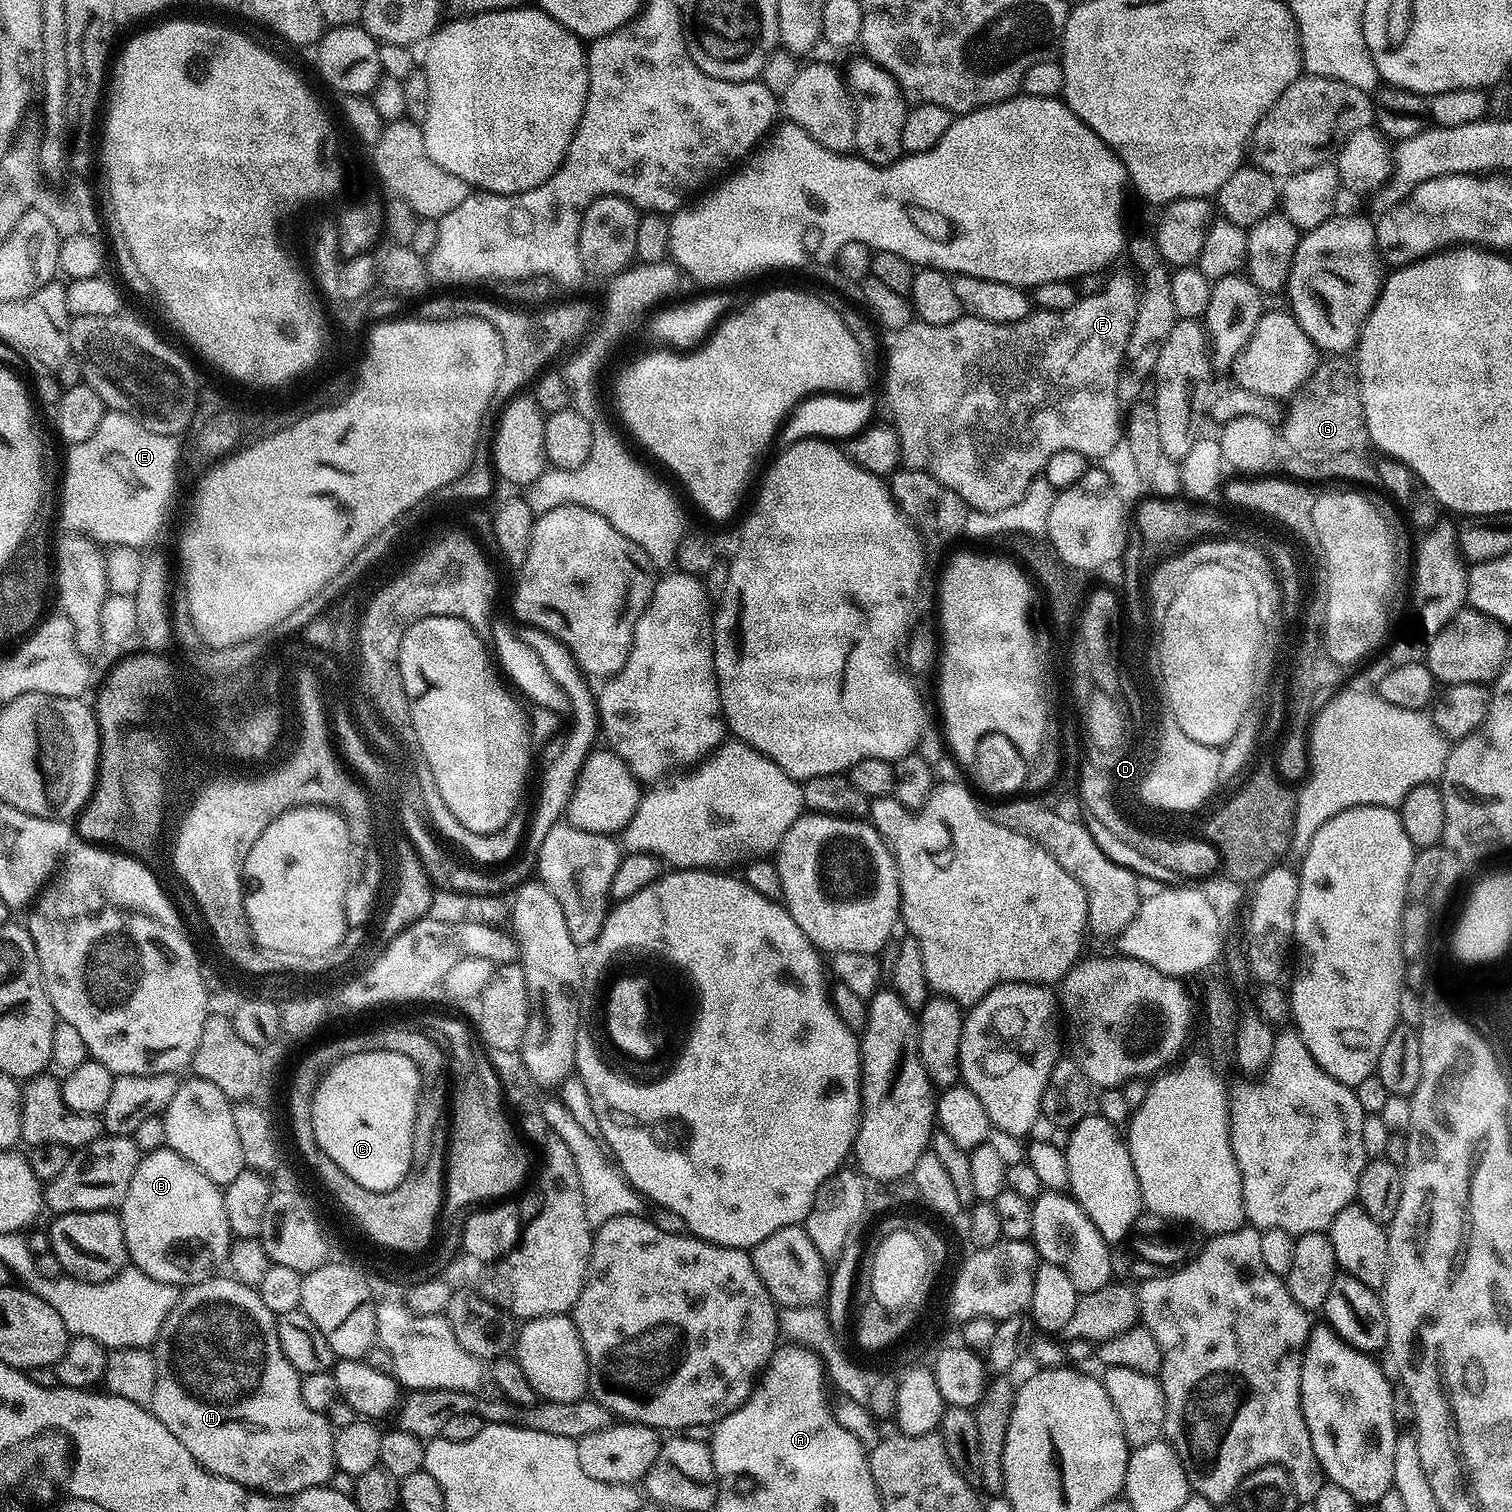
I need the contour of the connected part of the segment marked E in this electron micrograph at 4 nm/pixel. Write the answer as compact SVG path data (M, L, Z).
M105 411L102 422L98 422L98 430L86 438L86 442L78 442L67 449L68 461L64 464L64 501L60 504L60 520L65 524L67 531L72 534L89 536L101 546L134 546L143 549L144 544L148 544L160 532L160 527L164 524L164 519L168 516L168 507L172 504L172 499L176 496L176 471L182 468L182 444L177 437L167 436L166 434L154 434L154 430L146 430L142 422L138 422L132 416L124 412Z

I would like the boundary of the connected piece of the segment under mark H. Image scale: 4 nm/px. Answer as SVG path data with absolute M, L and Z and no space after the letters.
M228 1274L220 1275L213 1275L200 1284L185 1287L179 1293L176 1305L172 1307L170 1314L166 1314L154 1345L156 1381L150 1410L156 1415L158 1422L162 1422L162 1426L166 1426L166 1430L170 1430L170 1434L174 1434L174 1438L178 1438L178 1442L182 1442L182 1446L186 1446L186 1450L194 1454L196 1461L206 1471L238 1482L243 1488L251 1488L253 1492L262 1492L265 1496L293 1496L307 1488L327 1485L333 1472L337 1471L334 1462L334 1429L325 1413L309 1410L306 1402L302 1402L301 1375L294 1370L294 1366L290 1366L290 1362L286 1362L286 1354L282 1354L282 1346L278 1346L277 1316L266 1310L266 1302L262 1302L259 1291L253 1285L233 1280Z

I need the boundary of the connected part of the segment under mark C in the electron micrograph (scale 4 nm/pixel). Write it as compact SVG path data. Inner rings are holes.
M368 1052L354 1054L350 1058L342 1058L342 1062L334 1065L320 1079L320 1085L314 1094L314 1102L312 1103L312 1129L314 1130L316 1145L340 1169L349 1172L350 1177L354 1178L354 1182L358 1182L358 1186L366 1186L366 1190L374 1190L375 1192L394 1190L394 1186L398 1186L403 1178L405 1178L407 1171L410 1170L409 1141L412 1139L412 1131L414 1130L414 1118L418 1115L416 1103L418 1102L419 1092L420 1074L415 1068L414 1062L410 1062L410 1058L406 1058L402 1054L398 1054L397 1052Z

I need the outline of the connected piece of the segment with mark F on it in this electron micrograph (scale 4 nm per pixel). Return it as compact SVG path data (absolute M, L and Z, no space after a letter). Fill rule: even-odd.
M1131 275L1129 276L1109 279L1102 291L1077 299L1076 304L1070 306L1070 310L1036 310L1017 324L995 324L977 316L962 314L946 326L913 322L907 324L901 332L895 333L891 337L892 345L888 348L888 373L884 376L884 396L888 399L889 410L892 411L891 423L900 438L900 459L903 467L930 474L930 478L938 478L938 482L954 490L954 494L958 494L958 498L962 498L962 502L967 504L969 509L994 514L998 510L1006 510L1006 506L1014 506L1014 502L1018 502L1018 498L1026 494L1030 482L1043 473L1046 462L1050 462L1050 458L1053 454L1058 454L1058 450L1078 450L1078 454L1089 458L1110 455L1115 450L1116 443L1120 444L1122 440L1122 401L1118 394L1118 374L1124 363L1126 342L1130 338L1136 313L1138 284Z

